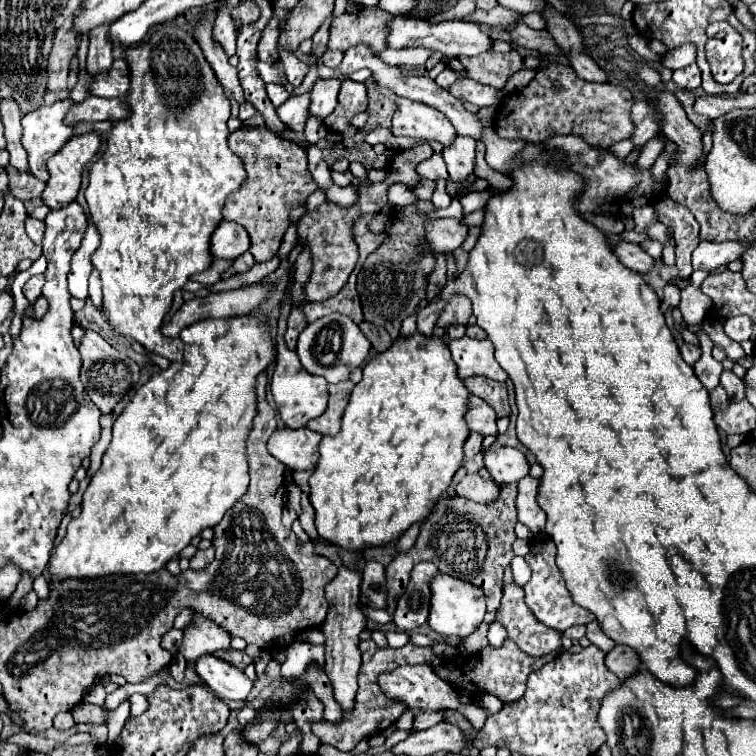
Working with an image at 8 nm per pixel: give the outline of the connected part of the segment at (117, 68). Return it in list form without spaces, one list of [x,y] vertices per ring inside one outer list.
[[[114,60],[108,74],[98,74],[92,84],[92,94],[102,98],[126,98],[130,90],[130,68],[126,60]]]

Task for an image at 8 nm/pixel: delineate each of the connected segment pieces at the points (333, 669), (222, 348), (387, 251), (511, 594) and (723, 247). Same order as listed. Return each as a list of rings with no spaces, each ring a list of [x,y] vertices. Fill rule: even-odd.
[[[340,566],[338,574],[332,582],[326,584],[324,592],[326,592],[326,600],[330,602],[328,608],[328,616],[322,624],[322,634],[326,638],[324,646],[326,646],[326,662],[324,662],[324,672],[328,672],[328,680],[332,684],[336,702],[342,706],[342,712],[348,714],[354,708],[354,698],[356,698],[356,690],[358,690],[358,682],[356,682],[356,674],[360,668],[360,638],[358,634],[366,628],[366,618],[364,614],[358,610],[358,590],[360,586],[360,570],[358,566]]]
[[[248,314],[248,316],[236,316],[228,320],[200,320],[180,332],[180,338],[184,342],[184,360],[172,362],[168,370],[162,370],[160,374],[152,376],[130,400],[130,404],[124,408],[124,412],[116,418],[112,428],[112,442],[102,458],[100,470],[92,476],[84,498],[82,498],[82,514],[78,518],[72,518],[66,530],[66,536],[60,540],[56,548],[52,548],[48,572],[50,582],[70,580],[70,578],[96,578],[96,576],[108,576],[108,574],[152,574],[162,570],[170,560],[176,560],[178,554],[192,542],[194,536],[198,536],[204,528],[214,528],[216,522],[224,518],[224,514],[246,494],[248,488],[248,462],[246,462],[246,446],[244,440],[248,436],[248,430],[252,426],[252,418],[256,416],[256,396],[254,396],[254,380],[256,374],[268,368],[268,364],[274,360],[272,342],[266,330],[266,318]]]
[[[404,206],[396,214],[390,238],[366,258],[358,274],[358,296],[364,320],[384,326],[392,338],[400,334],[402,320],[410,316],[426,296],[426,276],[434,268],[434,256],[424,240],[424,220],[416,210],[414,206]]]
[[[516,584],[504,588],[502,604],[496,610],[496,622],[506,628],[508,638],[514,640],[528,656],[538,658],[560,648],[562,632],[556,632],[536,620],[524,604],[524,590]]]
[[[700,242],[692,252],[692,268],[694,270],[714,270],[732,260],[738,260],[744,252],[742,242]]]

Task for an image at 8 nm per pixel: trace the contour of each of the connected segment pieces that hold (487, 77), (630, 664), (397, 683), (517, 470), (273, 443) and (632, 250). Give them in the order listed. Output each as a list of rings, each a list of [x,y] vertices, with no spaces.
[[[492,50],[480,56],[460,56],[458,60],[462,62],[468,78],[494,88],[504,88],[510,74],[522,68],[522,56],[518,50],[510,50],[508,54]]]
[[[616,644],[608,654],[606,654],[606,666],[612,670],[618,678],[628,678],[640,668],[640,658],[636,652],[624,644]]]
[[[404,664],[400,668],[394,668],[392,672],[382,672],[382,676],[378,676],[378,684],[380,684],[380,690],[388,698],[404,704],[412,714],[436,712],[436,710],[457,710],[469,720],[475,730],[480,730],[487,719],[487,713],[474,703],[470,704],[471,714],[465,714],[468,711],[468,705],[458,702],[456,690],[452,690],[452,686],[446,680],[436,676],[436,672],[432,670],[432,664]]]
[[[500,446],[484,452],[484,466],[498,484],[514,484],[530,474],[528,458],[512,446]]]
[[[280,428],[268,440],[268,452],[290,470],[314,470],[318,464],[318,444],[322,434],[310,428]]]
[[[622,242],[620,246],[614,248],[614,252],[618,254],[620,262],[626,264],[630,270],[636,270],[636,272],[650,272],[650,270],[656,266],[656,260],[654,260],[650,254],[646,254],[640,244]]]

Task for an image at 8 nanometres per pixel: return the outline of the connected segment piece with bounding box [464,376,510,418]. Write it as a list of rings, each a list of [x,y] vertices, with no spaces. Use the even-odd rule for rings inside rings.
[[[470,376],[464,380],[464,386],[470,390],[470,394],[480,396],[486,400],[498,414],[498,418],[510,414],[510,404],[508,404],[508,394],[506,394],[506,384],[496,382],[484,376]]]

